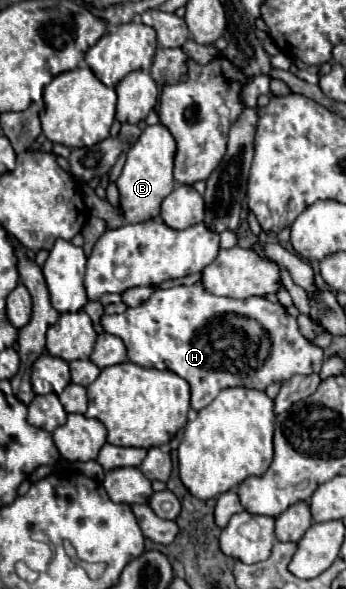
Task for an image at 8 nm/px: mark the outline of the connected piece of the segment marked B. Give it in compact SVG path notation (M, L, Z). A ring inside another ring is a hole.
M160 123L146 127L138 137L138 141L130 147L124 169L116 181L116 187L120 191L120 209L128 223L132 225L144 223L148 219L158 217L162 199L174 189L174 179L172 179L174 153L176 153L174 137Z

